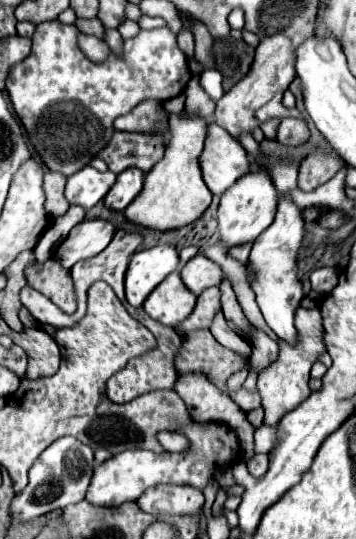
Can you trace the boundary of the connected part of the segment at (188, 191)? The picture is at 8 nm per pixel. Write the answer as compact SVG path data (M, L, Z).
M170 114L170 132L168 132L168 148L164 158L146 174L144 188L132 200L132 204L124 210L124 218L136 226L166 232L184 228L184 224L192 224L196 218L204 214L204 210L212 202L212 194L206 188L198 164L200 148L204 146L206 136L206 120L192 118L188 114L182 118L180 114Z

